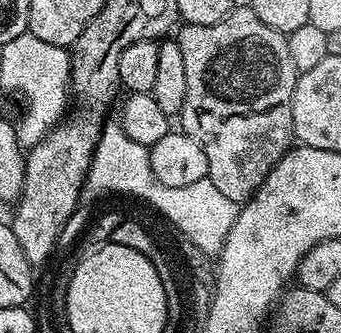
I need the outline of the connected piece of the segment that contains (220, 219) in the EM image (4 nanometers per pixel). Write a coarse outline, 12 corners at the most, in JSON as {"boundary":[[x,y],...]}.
{"boundary":[[102,130],[87,183],[146,199],[208,257],[239,210],[208,178],[160,183],[149,148]]}

